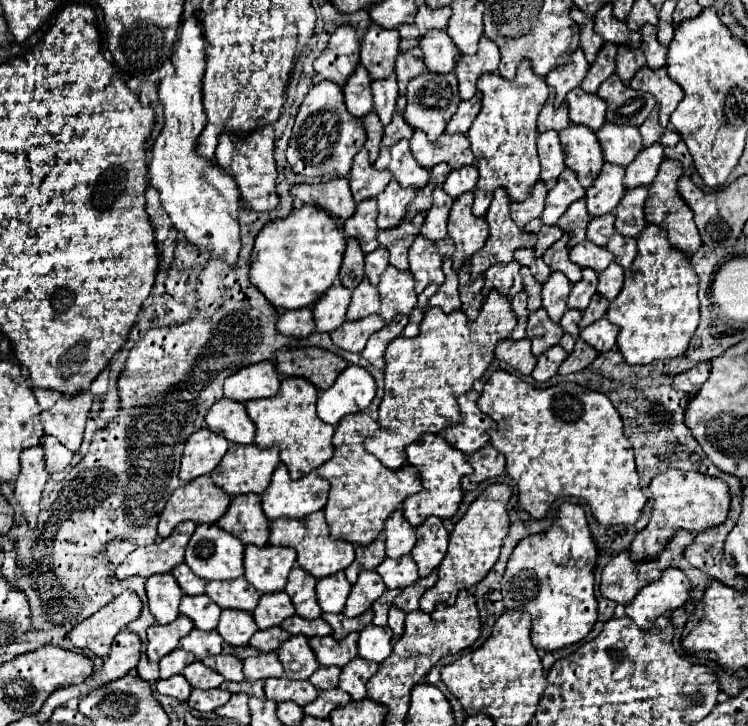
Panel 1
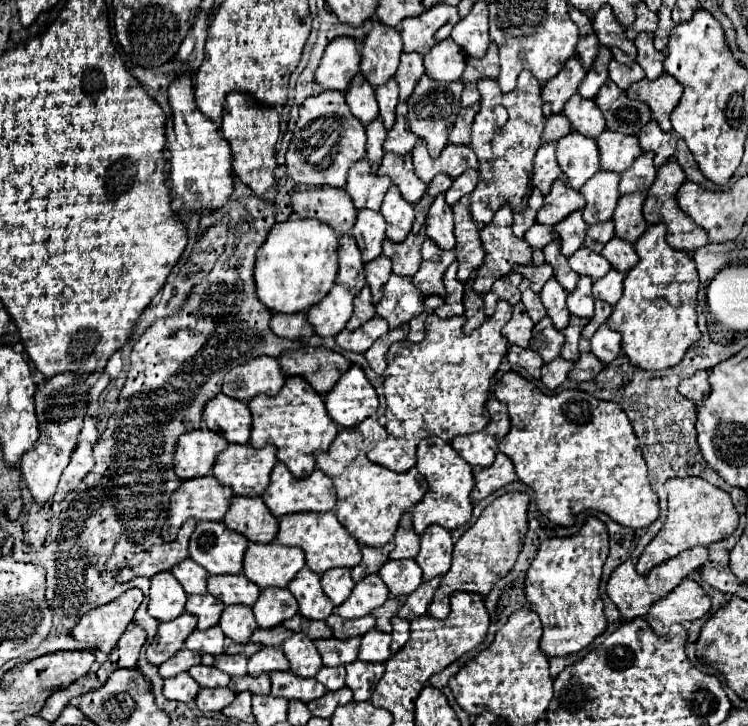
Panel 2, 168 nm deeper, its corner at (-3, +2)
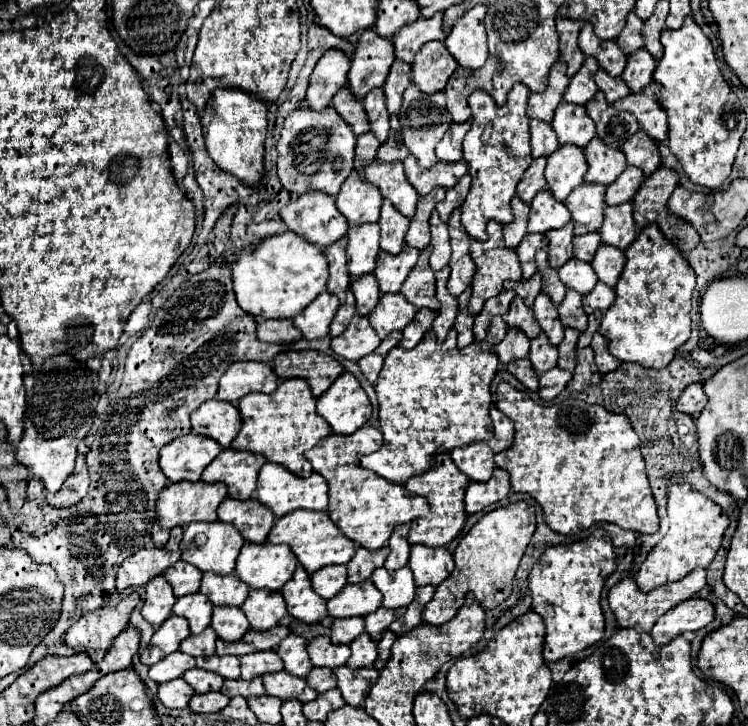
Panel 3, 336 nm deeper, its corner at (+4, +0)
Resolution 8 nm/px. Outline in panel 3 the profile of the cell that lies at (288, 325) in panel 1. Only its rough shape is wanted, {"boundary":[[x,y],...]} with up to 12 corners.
{"boundary":[[292,319],[260,321],[258,339],[292,343],[302,333]]}

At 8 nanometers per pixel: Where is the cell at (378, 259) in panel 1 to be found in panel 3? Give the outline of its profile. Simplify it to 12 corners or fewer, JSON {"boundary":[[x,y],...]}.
{"boundary":[[374,275],[352,281],[356,311],[364,317],[378,305],[380,289]]}

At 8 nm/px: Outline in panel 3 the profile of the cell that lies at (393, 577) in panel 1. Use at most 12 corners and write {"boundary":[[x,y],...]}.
{"boundary":[[376,569],[372,583],[382,593],[382,607],[400,609],[412,603],[412,571]]}

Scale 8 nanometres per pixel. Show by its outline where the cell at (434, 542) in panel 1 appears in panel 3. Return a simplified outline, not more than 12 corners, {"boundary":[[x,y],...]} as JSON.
{"boundary":[[412,545],[416,587],[440,585],[454,569],[444,547]]}

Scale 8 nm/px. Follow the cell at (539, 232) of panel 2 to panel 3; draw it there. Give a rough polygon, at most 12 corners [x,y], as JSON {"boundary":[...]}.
{"boundary":[[528,233],[516,253],[522,265],[522,279],[536,273],[534,255],[548,247],[540,233]]}

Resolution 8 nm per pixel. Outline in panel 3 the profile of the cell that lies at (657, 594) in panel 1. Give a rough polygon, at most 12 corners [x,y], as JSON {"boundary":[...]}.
{"boundary":[[692,597],[656,621],[650,635],[668,645],[714,619],[714,605]]}

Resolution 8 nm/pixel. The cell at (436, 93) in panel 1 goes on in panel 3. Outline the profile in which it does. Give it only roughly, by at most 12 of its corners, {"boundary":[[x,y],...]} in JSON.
{"boundary":[[404,91],[400,139],[428,169],[452,125],[444,93]]}

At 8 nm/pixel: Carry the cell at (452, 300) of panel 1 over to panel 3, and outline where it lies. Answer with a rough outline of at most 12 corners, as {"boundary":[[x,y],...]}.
{"boundary":[[448,267],[436,273],[436,297],[440,301],[434,333],[440,343],[452,329],[458,299],[446,289]]}

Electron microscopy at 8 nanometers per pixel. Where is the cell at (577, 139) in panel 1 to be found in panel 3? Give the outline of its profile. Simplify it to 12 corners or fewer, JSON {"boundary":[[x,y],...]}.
{"boundary":[[562,145],[546,165],[548,191],[564,201],[584,181],[580,147]]}

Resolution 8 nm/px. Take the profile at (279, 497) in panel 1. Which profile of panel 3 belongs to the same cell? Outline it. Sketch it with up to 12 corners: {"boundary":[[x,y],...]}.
{"boundary":[[264,463],[256,499],[282,517],[328,507],[320,473],[302,479]]}

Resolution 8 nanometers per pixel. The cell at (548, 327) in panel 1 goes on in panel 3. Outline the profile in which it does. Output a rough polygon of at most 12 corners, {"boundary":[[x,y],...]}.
{"boundary":[[544,333],[532,339],[530,361],[538,373],[556,367],[558,349]]}

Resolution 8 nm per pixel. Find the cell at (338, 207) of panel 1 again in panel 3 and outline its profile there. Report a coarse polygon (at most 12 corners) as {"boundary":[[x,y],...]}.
{"boundary":[[326,193],[280,211],[290,231],[318,247],[346,235],[346,217]]}

